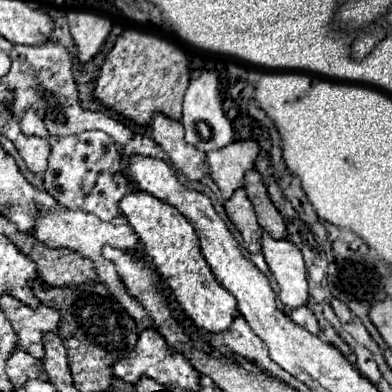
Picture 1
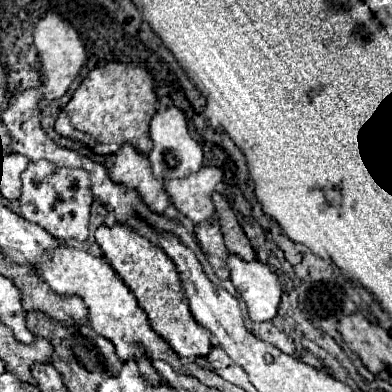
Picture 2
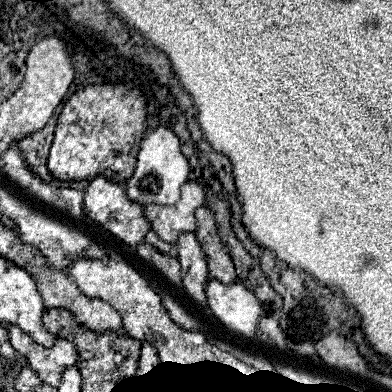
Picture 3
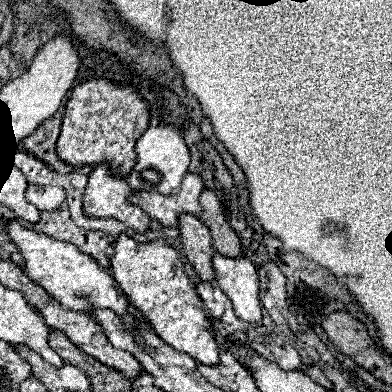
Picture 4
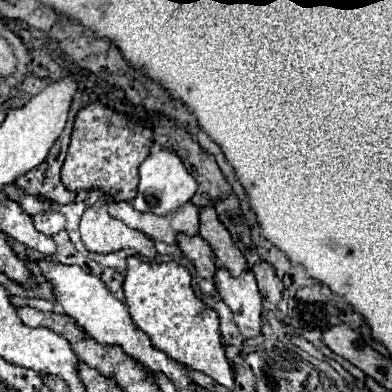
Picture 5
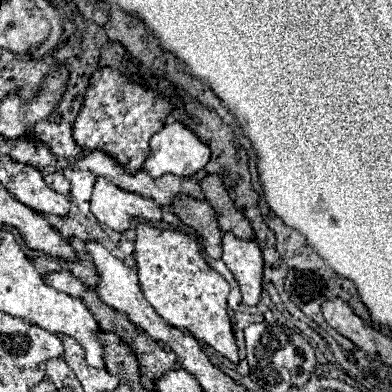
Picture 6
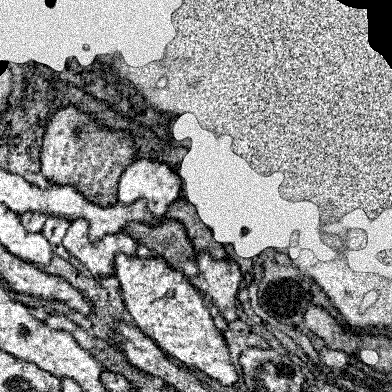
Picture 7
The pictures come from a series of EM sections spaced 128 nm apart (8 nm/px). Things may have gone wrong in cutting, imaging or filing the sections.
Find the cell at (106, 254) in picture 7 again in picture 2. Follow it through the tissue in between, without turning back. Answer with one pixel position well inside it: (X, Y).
(132, 167)

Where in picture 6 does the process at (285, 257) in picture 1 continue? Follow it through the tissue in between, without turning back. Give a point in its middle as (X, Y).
(244, 259)

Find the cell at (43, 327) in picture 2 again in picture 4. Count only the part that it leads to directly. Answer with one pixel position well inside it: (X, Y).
(109, 391)

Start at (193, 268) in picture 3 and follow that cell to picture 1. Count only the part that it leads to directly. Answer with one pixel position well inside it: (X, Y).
(239, 208)

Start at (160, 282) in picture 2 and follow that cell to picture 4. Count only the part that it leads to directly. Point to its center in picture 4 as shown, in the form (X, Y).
(152, 275)

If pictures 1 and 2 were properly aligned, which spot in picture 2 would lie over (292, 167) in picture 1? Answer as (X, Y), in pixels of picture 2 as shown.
(265, 190)

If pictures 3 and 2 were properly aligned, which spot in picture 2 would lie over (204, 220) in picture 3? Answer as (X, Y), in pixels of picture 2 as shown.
(214, 202)

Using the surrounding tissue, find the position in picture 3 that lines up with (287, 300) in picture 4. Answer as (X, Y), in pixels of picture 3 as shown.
(275, 323)

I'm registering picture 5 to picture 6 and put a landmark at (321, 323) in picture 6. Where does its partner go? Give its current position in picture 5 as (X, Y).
(319, 349)

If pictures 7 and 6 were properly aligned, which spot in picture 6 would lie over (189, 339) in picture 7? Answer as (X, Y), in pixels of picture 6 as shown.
(203, 316)

